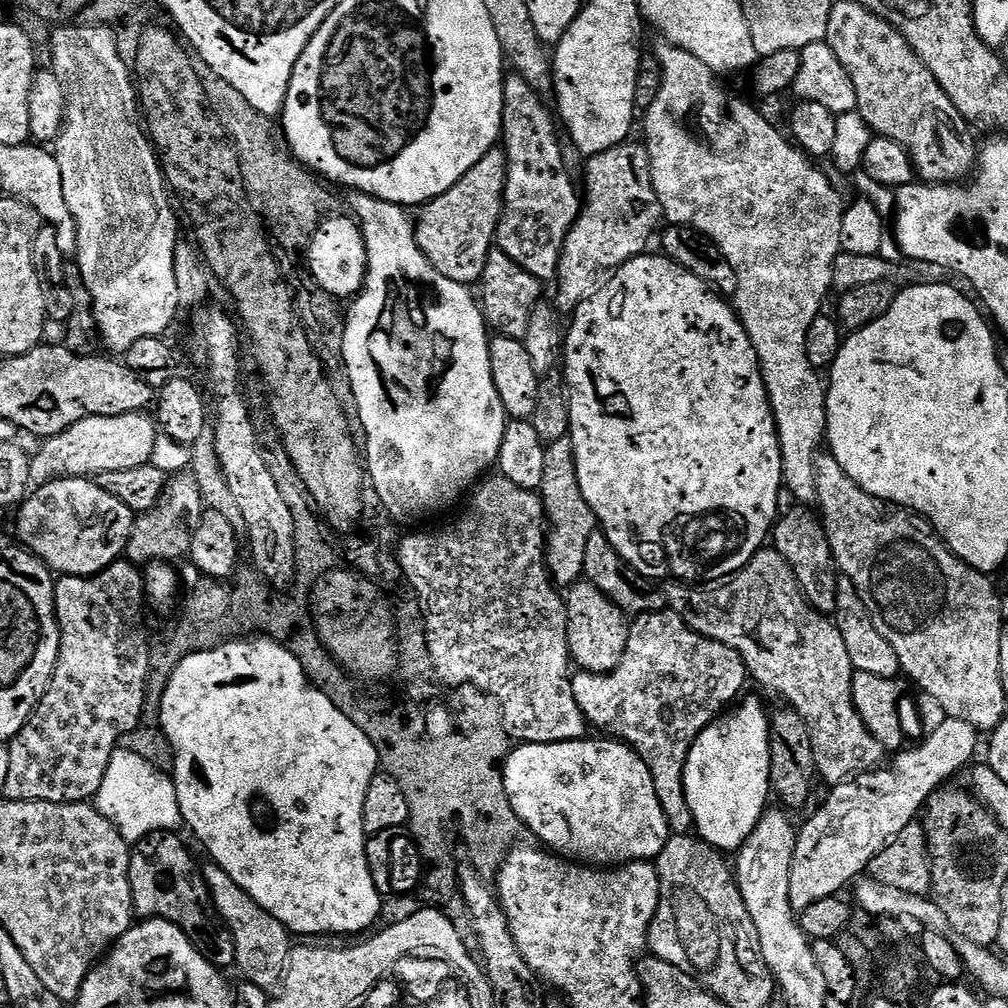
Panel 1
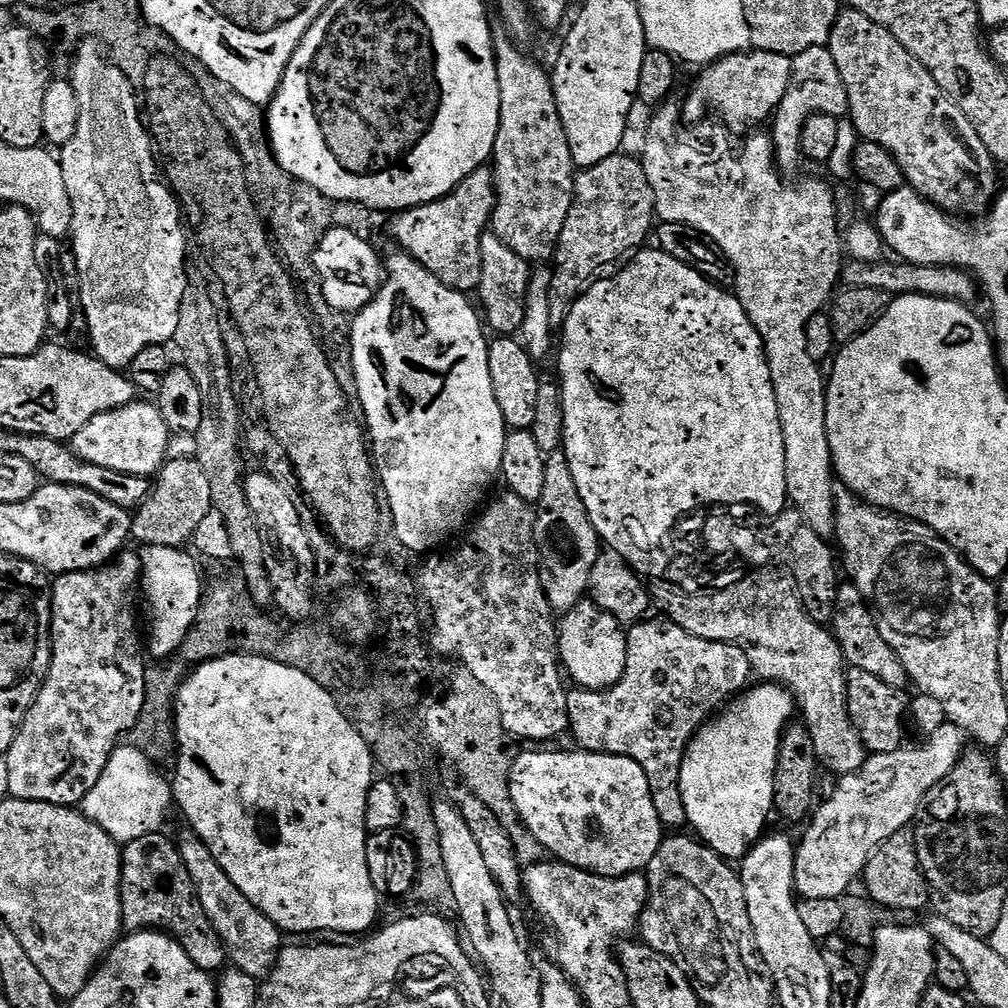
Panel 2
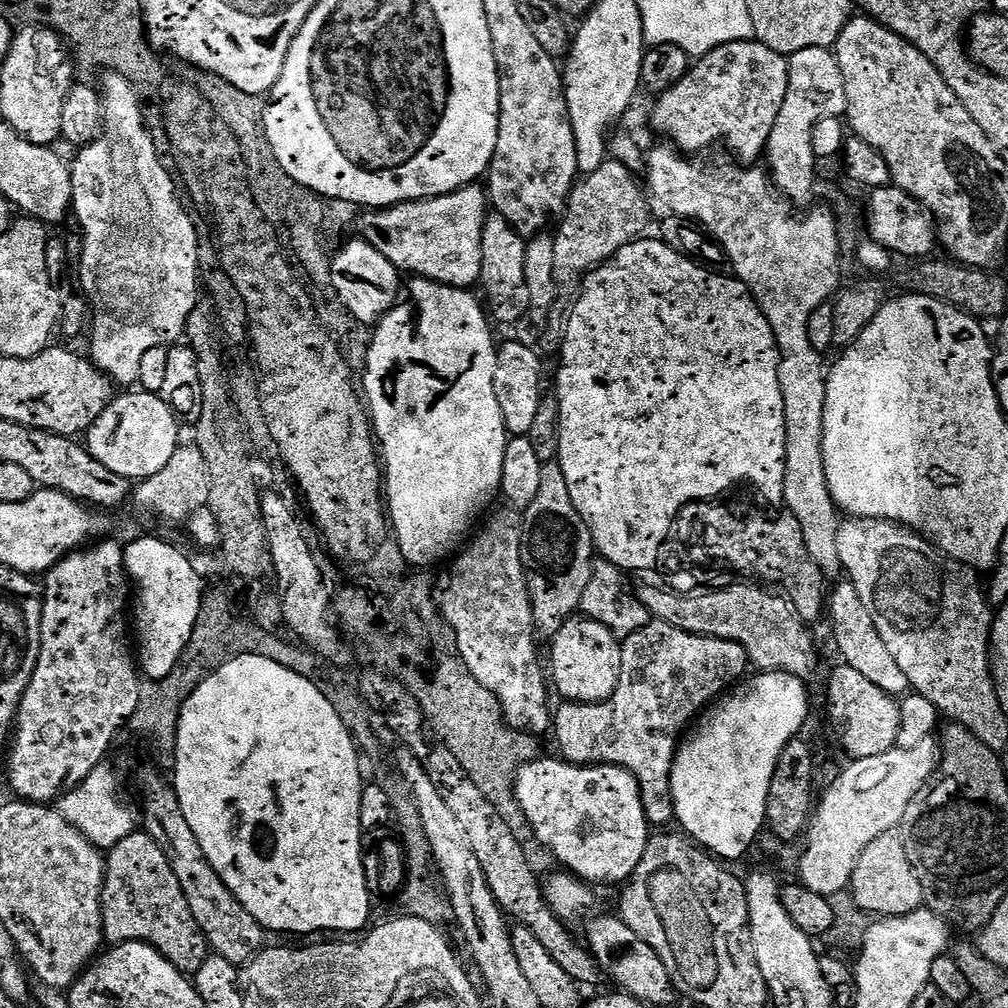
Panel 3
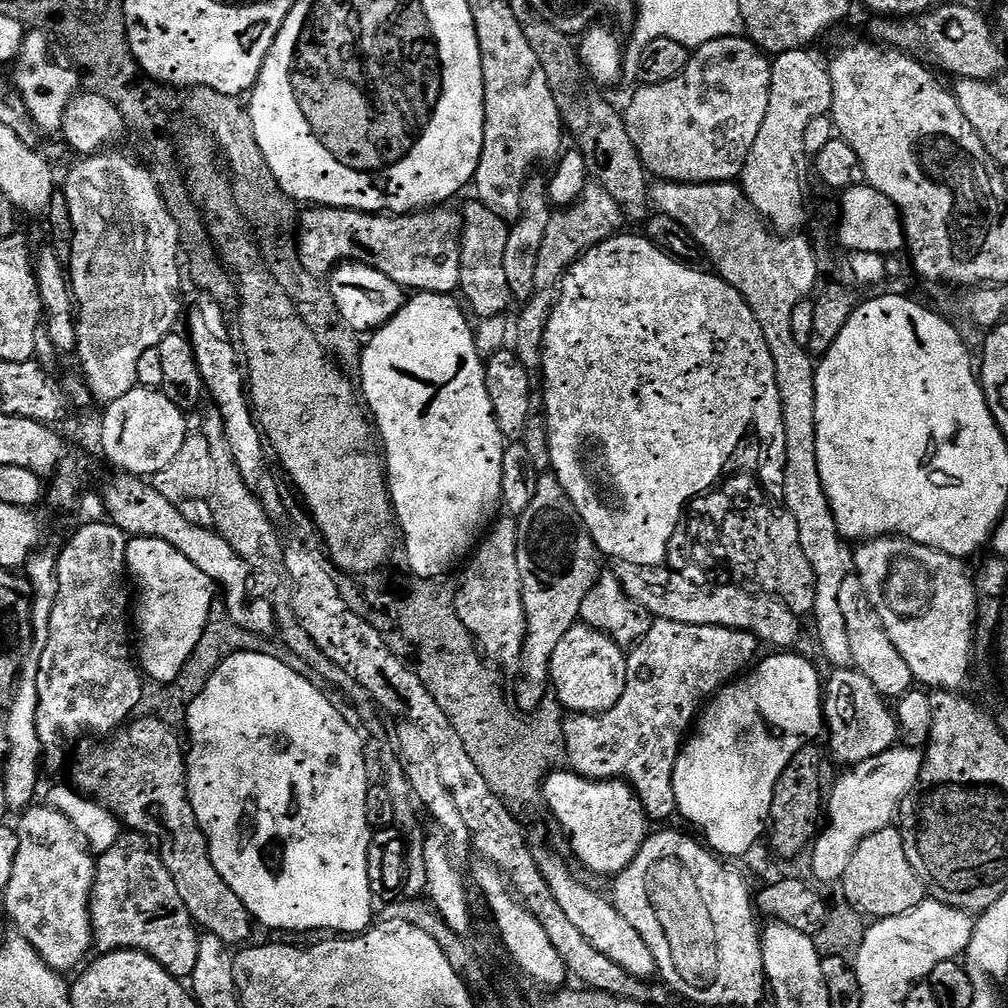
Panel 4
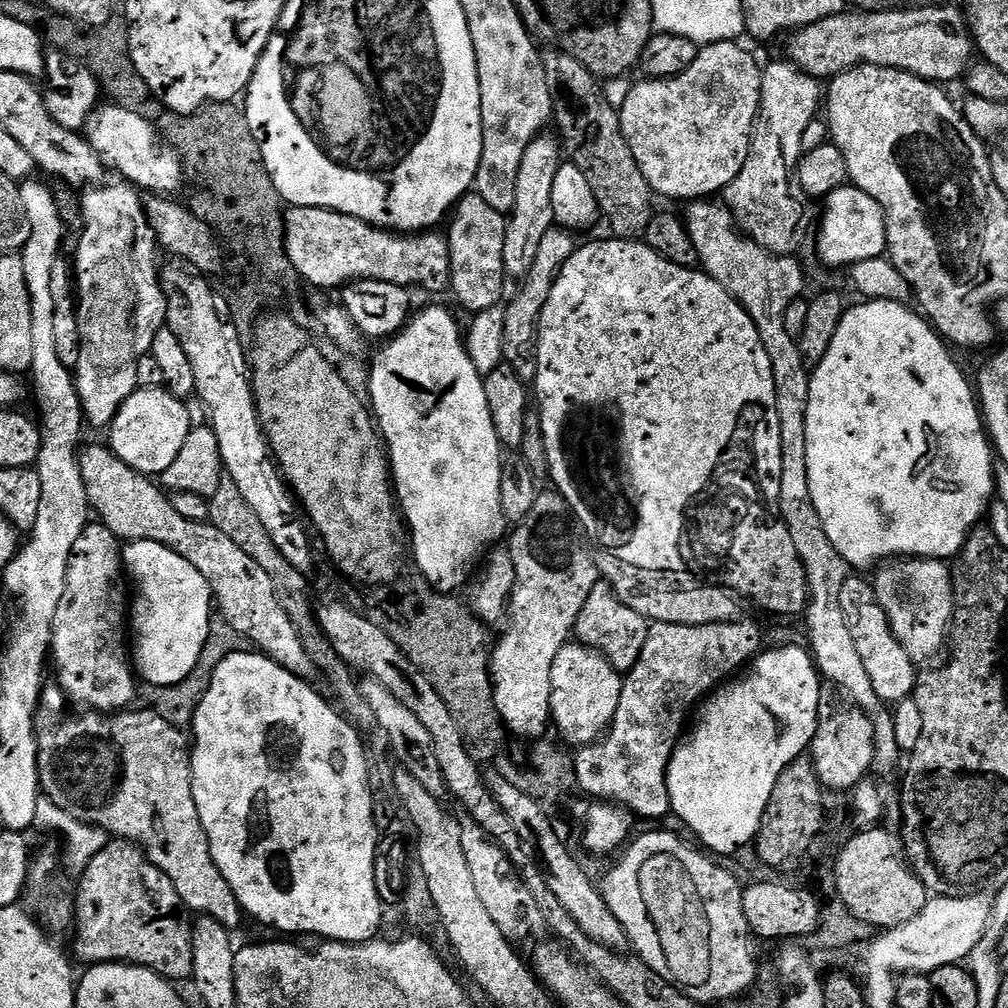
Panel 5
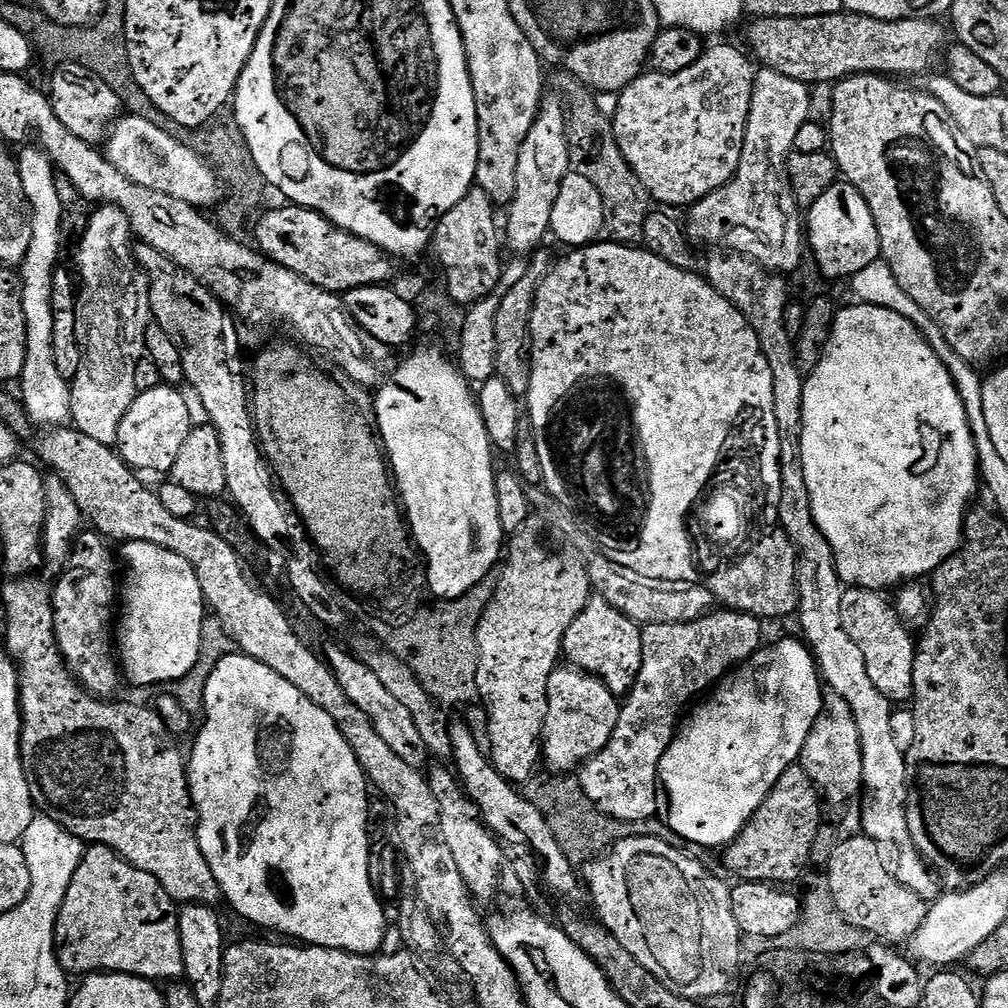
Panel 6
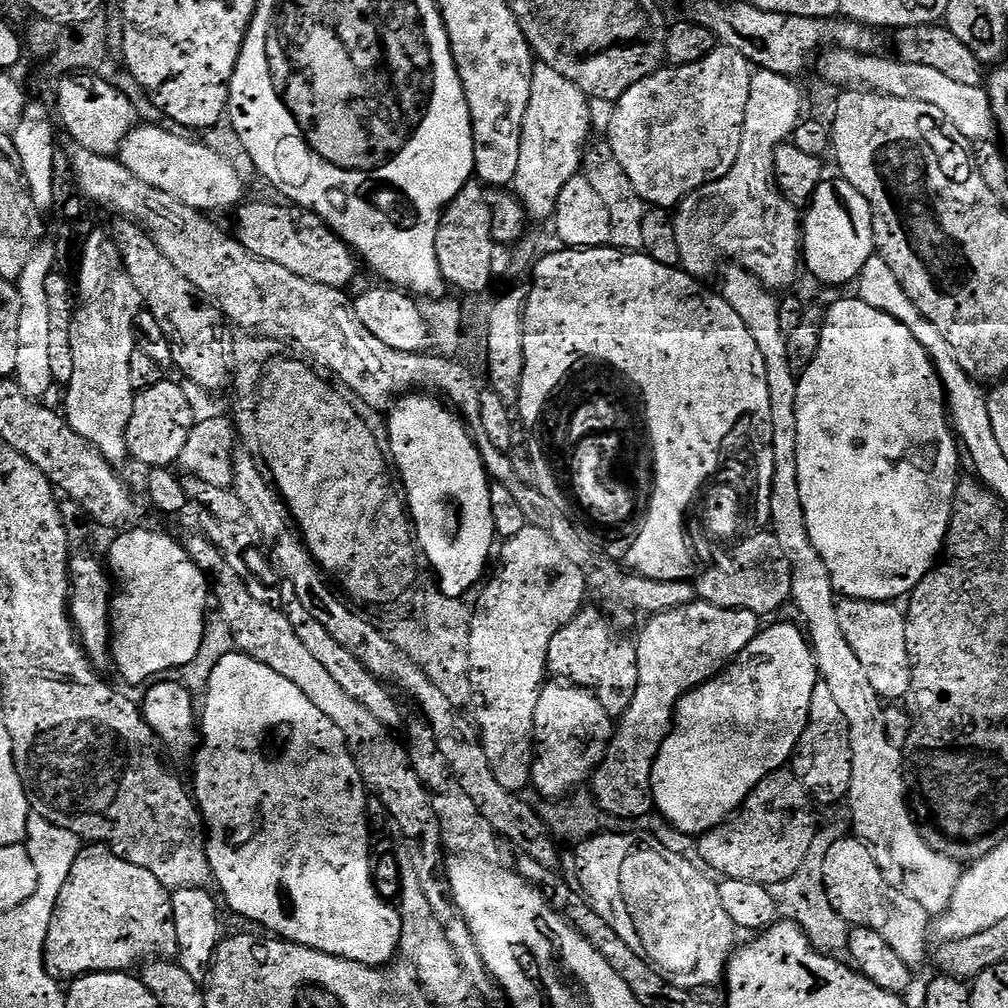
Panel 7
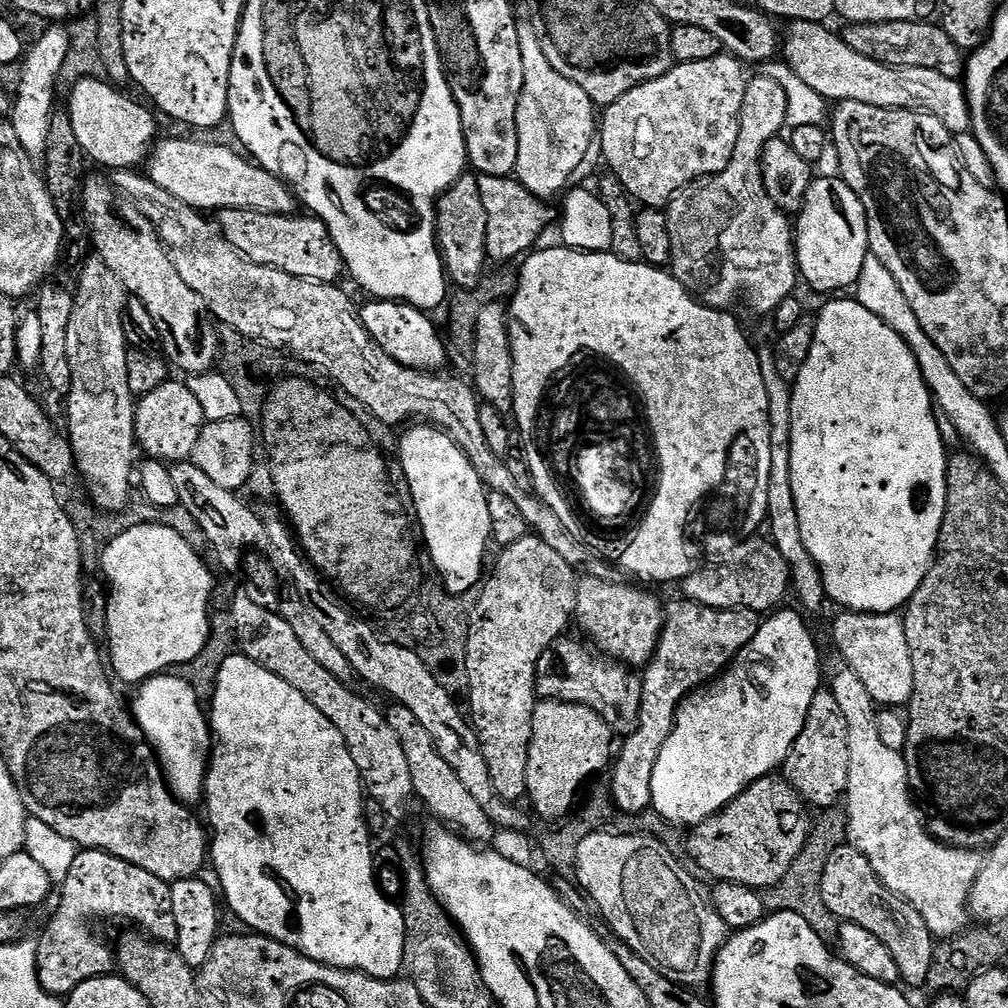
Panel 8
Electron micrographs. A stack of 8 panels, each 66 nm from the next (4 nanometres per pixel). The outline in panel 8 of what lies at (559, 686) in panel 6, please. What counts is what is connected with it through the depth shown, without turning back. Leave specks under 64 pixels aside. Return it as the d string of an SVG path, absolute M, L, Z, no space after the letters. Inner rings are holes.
M540 700L534 710L532 719L532 737L528 747L528 761L526 762L526 793L527 799L532 799L531 811L544 820L560 820L576 804L576 795L580 787L591 776L607 769L614 760L614 744L612 748L614 729L594 710L577 704L566 704L561 700Z

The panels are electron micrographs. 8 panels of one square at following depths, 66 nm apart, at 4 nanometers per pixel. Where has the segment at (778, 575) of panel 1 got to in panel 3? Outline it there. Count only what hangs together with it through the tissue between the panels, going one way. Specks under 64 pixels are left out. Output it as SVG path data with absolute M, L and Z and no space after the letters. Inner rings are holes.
M656 570L637 572L634 576L636 594L655 619L690 634L738 642L748 651L749 661L766 672L795 672L801 678L808 678L815 670L816 644L808 629L809 621L802 619L787 595L763 583L752 582L756 584L728 584L717 592L683 596L663 579L667 580Z

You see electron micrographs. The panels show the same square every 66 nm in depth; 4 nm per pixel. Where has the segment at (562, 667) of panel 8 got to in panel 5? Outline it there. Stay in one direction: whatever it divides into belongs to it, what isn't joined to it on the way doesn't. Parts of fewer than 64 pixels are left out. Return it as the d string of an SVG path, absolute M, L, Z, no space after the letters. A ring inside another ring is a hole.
M601 582L594 586L594 590L590 590L590 598L586 598L582 614L578 614L574 636L585 648L605 656L621 674L627 674L638 662L642 646L646 646L649 627L650 621L642 618L638 610L630 610L630 606L618 598L612 585Z

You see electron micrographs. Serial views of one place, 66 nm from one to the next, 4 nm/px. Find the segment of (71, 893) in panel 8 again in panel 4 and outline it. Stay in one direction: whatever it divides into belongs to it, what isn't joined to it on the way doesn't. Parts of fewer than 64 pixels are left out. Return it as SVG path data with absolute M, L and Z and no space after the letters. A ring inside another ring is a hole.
M125 831L110 850L99 853L88 909L97 953L146 952L181 982L194 974L201 933L182 902L182 894L178 894L178 886L174 886L170 870L147 836Z

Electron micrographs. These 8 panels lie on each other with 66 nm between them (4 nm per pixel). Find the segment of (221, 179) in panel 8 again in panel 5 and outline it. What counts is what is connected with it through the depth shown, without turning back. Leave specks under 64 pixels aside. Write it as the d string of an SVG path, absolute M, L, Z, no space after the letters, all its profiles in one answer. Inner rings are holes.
M116 103L97 107L86 125L86 139L109 169L117 168L123 179L148 194L176 194L180 183L186 180L185 165L179 153L158 135L155 126L130 114ZM107 104L107 105L106 105ZM105 107L105 108L104 108ZM145 188L145 189L144 189Z

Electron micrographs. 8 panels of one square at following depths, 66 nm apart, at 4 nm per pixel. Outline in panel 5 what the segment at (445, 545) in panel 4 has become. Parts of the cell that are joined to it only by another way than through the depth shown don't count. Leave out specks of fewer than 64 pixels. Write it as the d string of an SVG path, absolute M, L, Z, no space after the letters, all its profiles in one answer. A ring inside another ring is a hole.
M428 308L417 316L415 313L385 344L388 345L377 354L376 361L371 361L370 364L368 384L371 396L370 408L374 413L374 420L383 443L386 445L387 455L390 457L394 495L398 504L408 504L408 516L412 516L412 528L416 528L416 551L412 554L414 561L420 567L421 574L432 583L436 591L452 594L457 591L455 588L469 583L468 575L472 572L472 563L476 559L479 561L486 550L499 545L503 541L500 539L504 536L504 528L506 529L506 521L502 514L502 449L498 434L494 430L494 418L490 418L490 406L486 406L484 377L474 368L474 363L470 360L462 328L456 325L455 318L444 308Z

